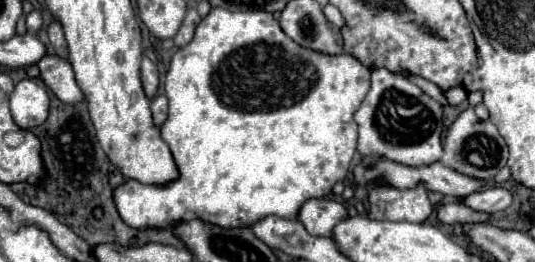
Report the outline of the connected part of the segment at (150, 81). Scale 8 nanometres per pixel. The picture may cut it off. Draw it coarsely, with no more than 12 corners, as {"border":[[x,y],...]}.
{"border":[[149,57],[141,61],[141,83],[149,99],[159,87],[157,67]]}

